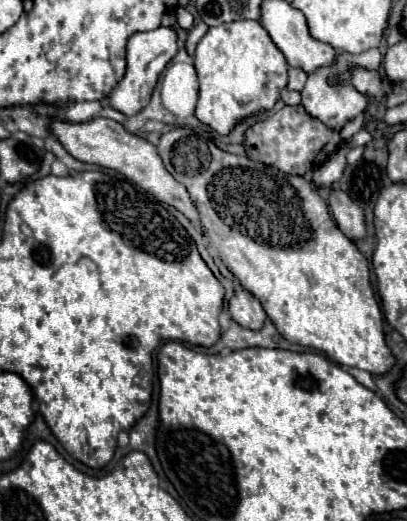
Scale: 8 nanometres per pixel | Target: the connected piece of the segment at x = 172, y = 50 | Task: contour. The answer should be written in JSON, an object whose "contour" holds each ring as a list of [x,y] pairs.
{"contour":[[[160,26],[150,32],[138,32],[128,40],[128,68],[124,78],[118,82],[118,86],[110,94],[110,106],[120,110],[122,114],[138,114],[144,106],[148,106],[152,90],[158,82],[160,72],[166,68],[166,64],[178,54],[178,34],[174,26]]]}

